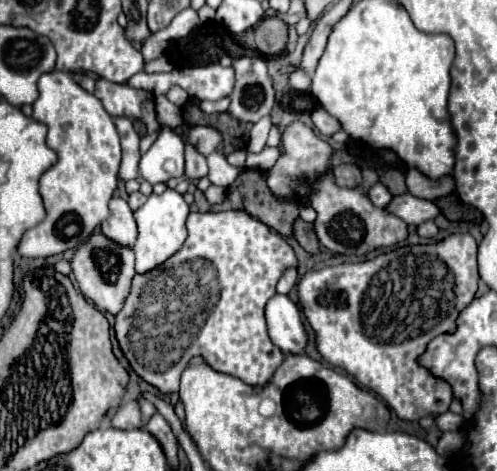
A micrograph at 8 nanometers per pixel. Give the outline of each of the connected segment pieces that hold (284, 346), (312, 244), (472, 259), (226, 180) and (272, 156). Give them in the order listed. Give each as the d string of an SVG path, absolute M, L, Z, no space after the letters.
M276 293L266 305L266 321L270 339L282 349L282 353L300 355L306 351L308 331L300 319L296 303L292 303L290 297Z
M296 219L294 221L294 237L302 245L304 251L308 251L312 255L316 255L320 251L320 245L318 245L318 239L316 239L314 225L312 223L306 223L302 219Z
M460 233L446 237L442 243L406 245L364 263L342 263L306 273L298 281L298 297L308 323L316 331L318 351L328 363L346 369L360 385L378 393L400 419L416 421L422 419L418 415L446 413L452 403L450 385L434 379L416 363L416 357L426 349L430 339L454 331L454 319L462 307L474 299L478 291L476 255L478 245L474 237L470 233Z
M218 151L210 153L208 157L208 167L210 167L210 173L208 173L208 179L216 185L222 185L222 187L230 187L234 183L234 179L238 177L240 169L238 167L232 167L226 157Z
M264 147L264 151L262 151L262 153L258 153L258 155L248 153L246 167L268 171L268 169L272 169L272 167L274 167L274 163L278 161L278 157L280 157L280 149L278 149L278 147Z

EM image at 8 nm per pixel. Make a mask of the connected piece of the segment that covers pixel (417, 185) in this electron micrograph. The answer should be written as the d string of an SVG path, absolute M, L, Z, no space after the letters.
M408 169L406 173L406 187L410 191L410 195L420 197L420 199L438 199L448 195L454 189L454 177L442 177L438 181L432 181L428 177L424 177L420 171L416 169Z

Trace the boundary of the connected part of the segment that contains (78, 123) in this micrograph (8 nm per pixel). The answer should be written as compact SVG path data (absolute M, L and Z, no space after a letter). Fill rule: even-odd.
M52 71L52 73L42 75L38 79L38 91L40 91L40 97L32 105L34 107L32 117L48 125L46 143L58 153L58 163L50 167L40 179L40 193L42 193L44 207L46 207L46 219L38 223L36 227L32 227L30 231L26 231L26 235L22 237L22 243L18 245L18 253L22 257L50 257L50 255L58 255L68 249L80 247L96 231L96 227L102 225L106 215L110 215L108 201L112 199L116 191L118 169L120 169L120 159L122 159L120 137L114 125L114 119L106 113L100 99L84 91L72 79L70 73Z

